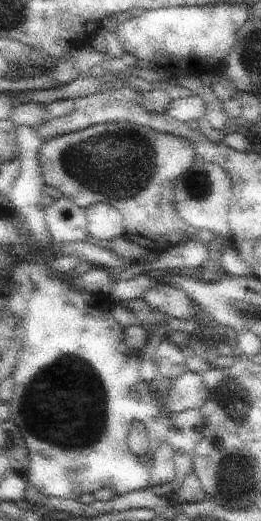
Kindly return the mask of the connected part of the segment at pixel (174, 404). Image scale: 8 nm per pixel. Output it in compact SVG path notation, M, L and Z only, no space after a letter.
M188 369L160 395L172 412L182 412L188 409L200 410L207 401L208 391L203 378Z

